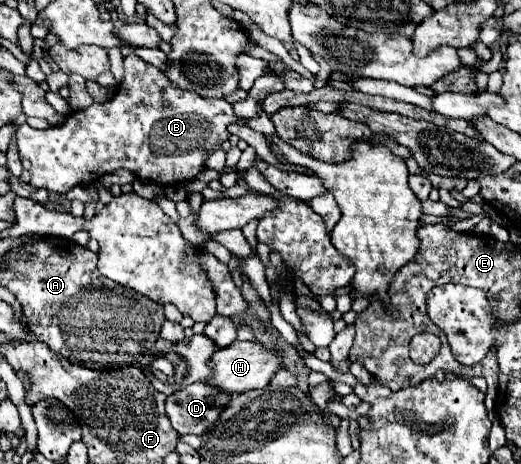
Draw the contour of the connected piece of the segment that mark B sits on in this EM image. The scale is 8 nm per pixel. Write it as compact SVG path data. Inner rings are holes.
M131 52L125 58L125 80L119 90L101 104L91 104L85 110L71 112L61 126L49 126L45 130L21 124L17 128L17 152L19 158L31 158L31 184L57 194L67 194L73 186L87 186L97 182L103 174L125 168L143 182L155 182L159 186L185 184L205 168L205 158L211 150L219 148L229 138L227 126L237 122L233 108L223 98L203 98L189 90L179 90L163 70L141 60Z

